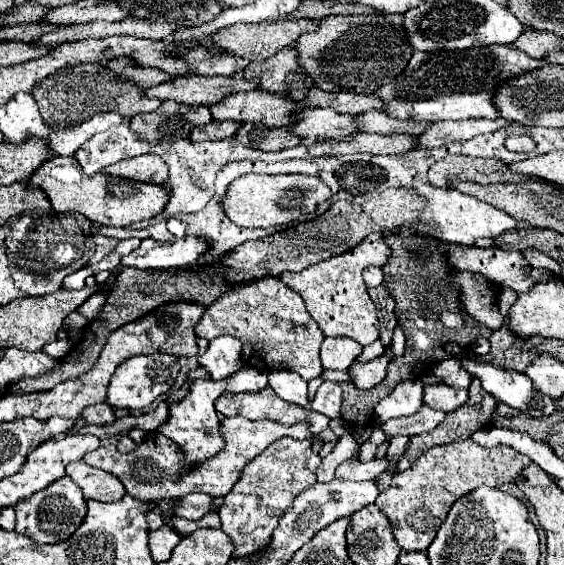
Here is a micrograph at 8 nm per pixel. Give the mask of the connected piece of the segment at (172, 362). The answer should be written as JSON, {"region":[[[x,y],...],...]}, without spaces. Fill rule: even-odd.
{"region":[[[148,354],[148,356],[134,356],[122,362],[106,390],[106,404],[114,408],[148,408],[158,396],[166,394],[176,376],[180,372],[180,364],[176,356],[170,354]]]}

